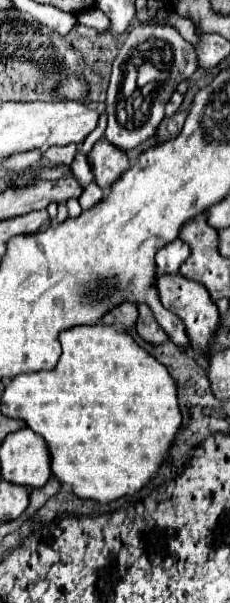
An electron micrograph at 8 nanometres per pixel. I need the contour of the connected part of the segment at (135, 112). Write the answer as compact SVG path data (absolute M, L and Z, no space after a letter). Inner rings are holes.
M149 23L131 29L119 49L119 55L113 61L113 73L107 89L107 141L127 151L155 135L159 123L165 117L165 101L175 91L177 83L193 75L197 65L195 47L183 39L183 35L173 25ZM145 65L151 67L151 77L141 75L141 69Z

